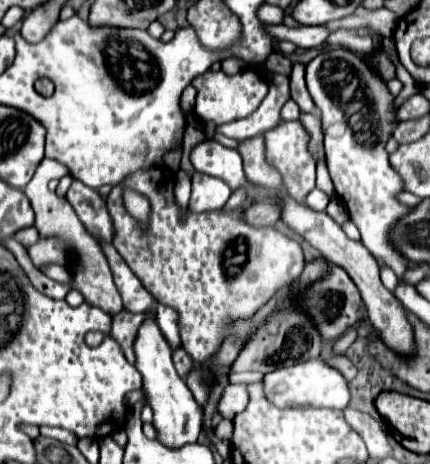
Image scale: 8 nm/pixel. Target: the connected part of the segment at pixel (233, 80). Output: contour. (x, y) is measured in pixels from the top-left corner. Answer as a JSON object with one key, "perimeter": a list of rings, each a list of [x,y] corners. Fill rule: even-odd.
{"perimeter":[[[245,68],[235,76],[227,76],[221,70],[219,72],[207,70],[203,76],[193,80],[193,86],[199,90],[197,92],[197,104],[193,110],[195,116],[203,122],[213,122],[215,126],[247,118],[249,114],[253,114],[259,108],[259,104],[263,102],[263,98],[269,92],[267,80],[253,68]]]}

